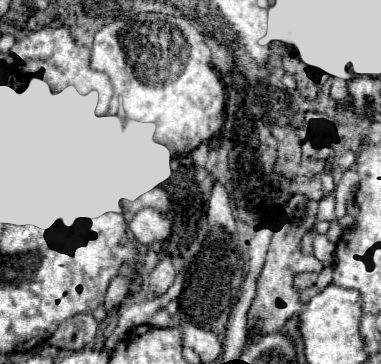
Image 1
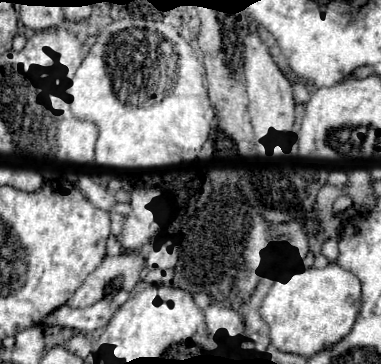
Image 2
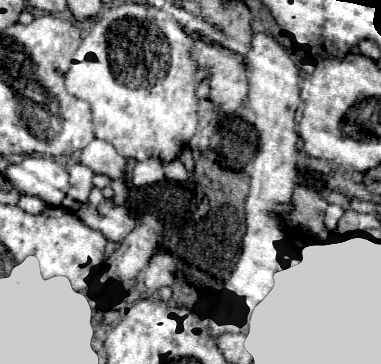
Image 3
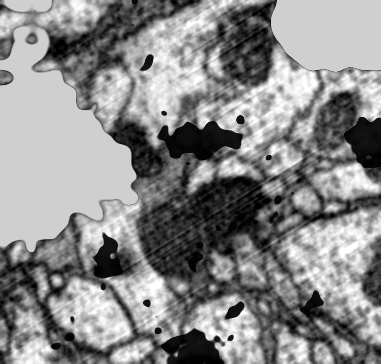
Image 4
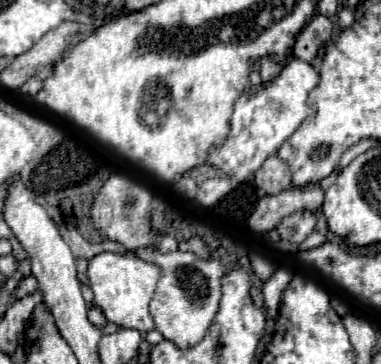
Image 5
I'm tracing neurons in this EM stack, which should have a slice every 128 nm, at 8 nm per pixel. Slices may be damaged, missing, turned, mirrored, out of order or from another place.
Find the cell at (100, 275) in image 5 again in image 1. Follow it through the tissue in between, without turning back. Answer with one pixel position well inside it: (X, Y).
(330, 323)

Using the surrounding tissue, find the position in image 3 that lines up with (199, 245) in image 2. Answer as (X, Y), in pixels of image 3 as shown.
(197, 267)

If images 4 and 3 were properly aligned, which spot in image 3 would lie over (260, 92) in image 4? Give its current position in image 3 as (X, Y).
(120, 92)

